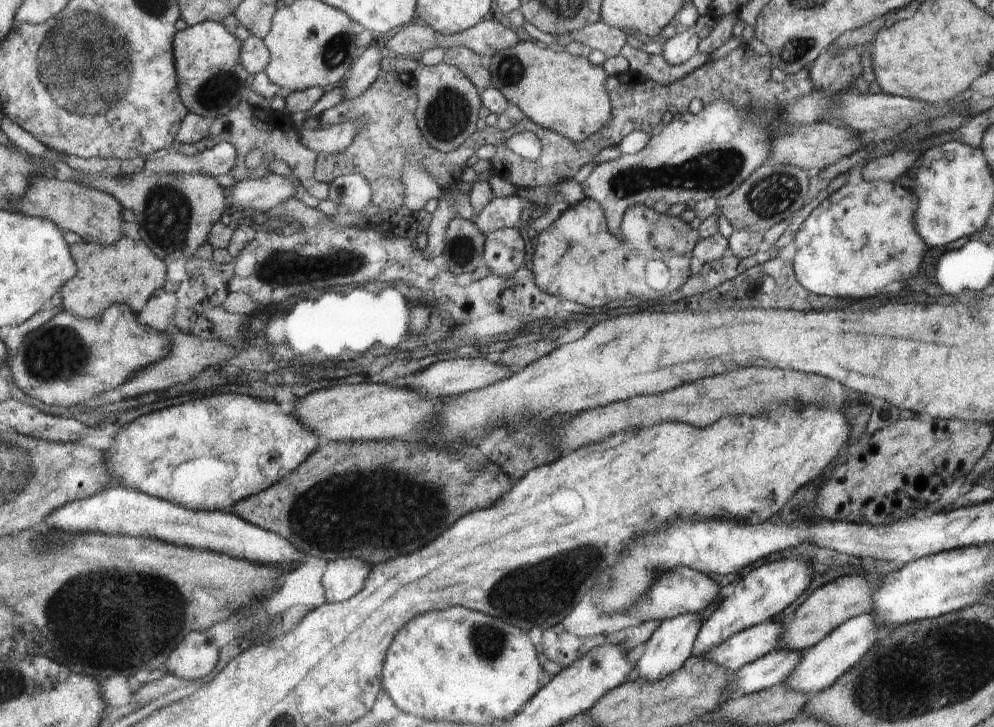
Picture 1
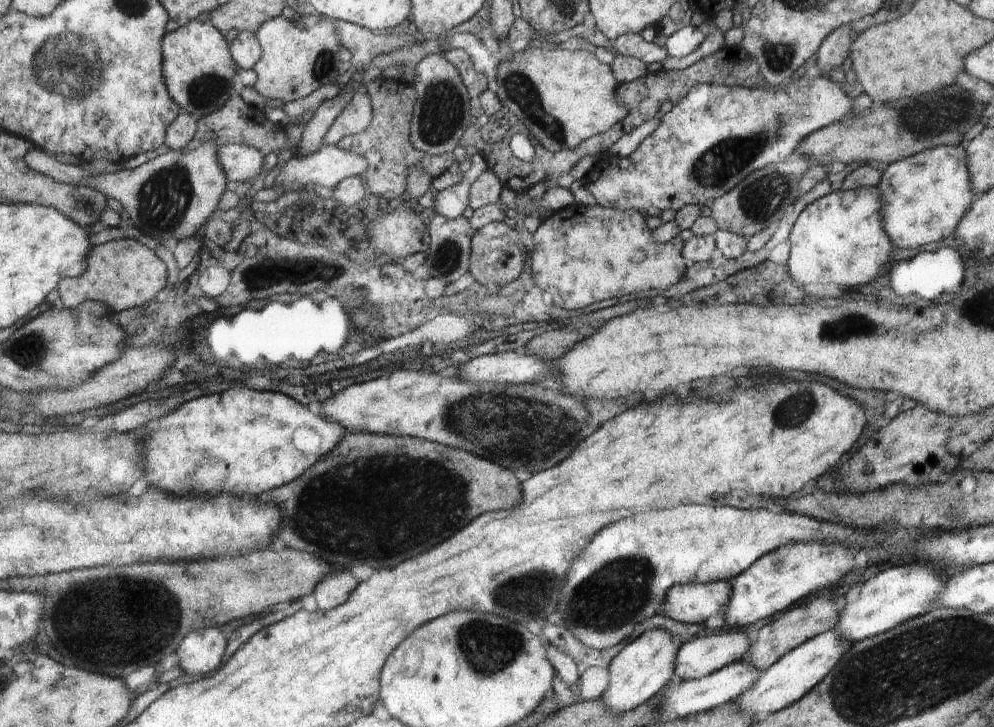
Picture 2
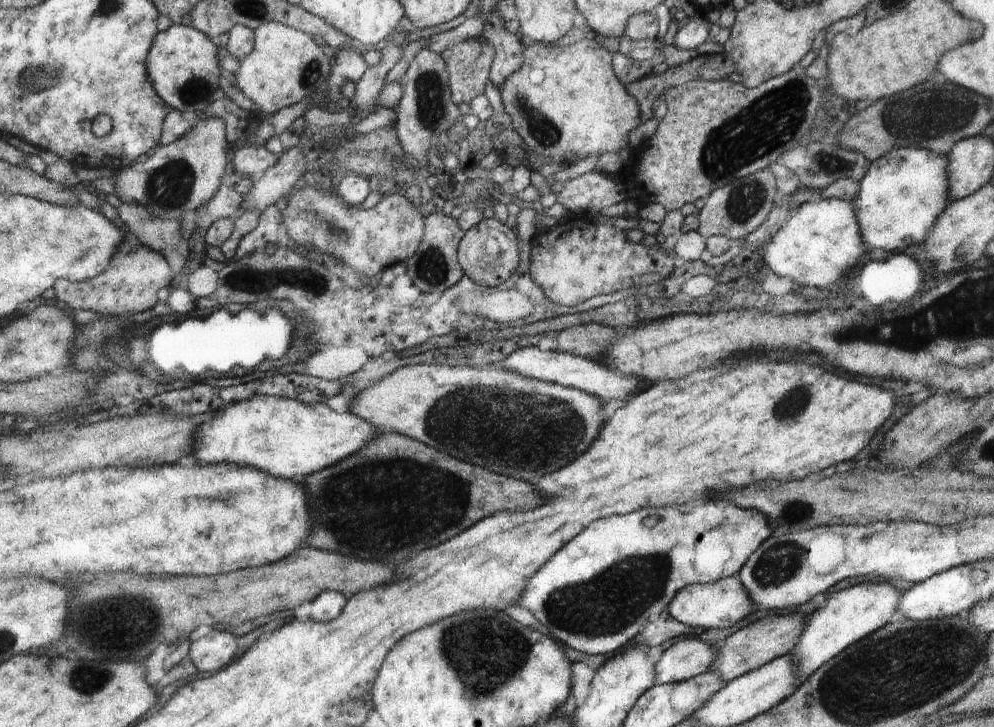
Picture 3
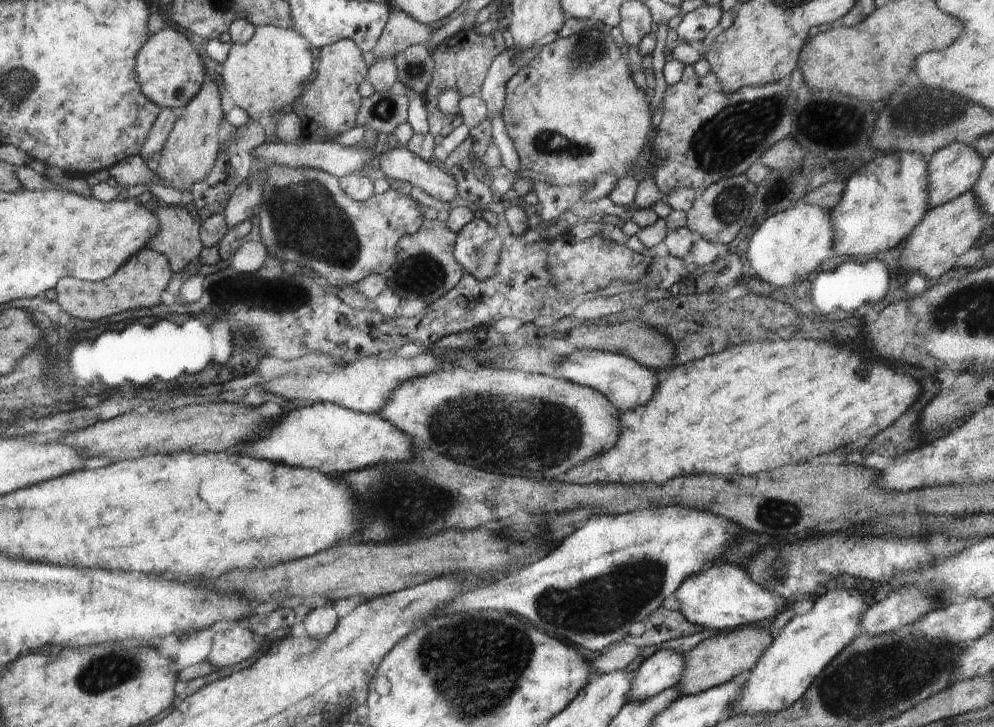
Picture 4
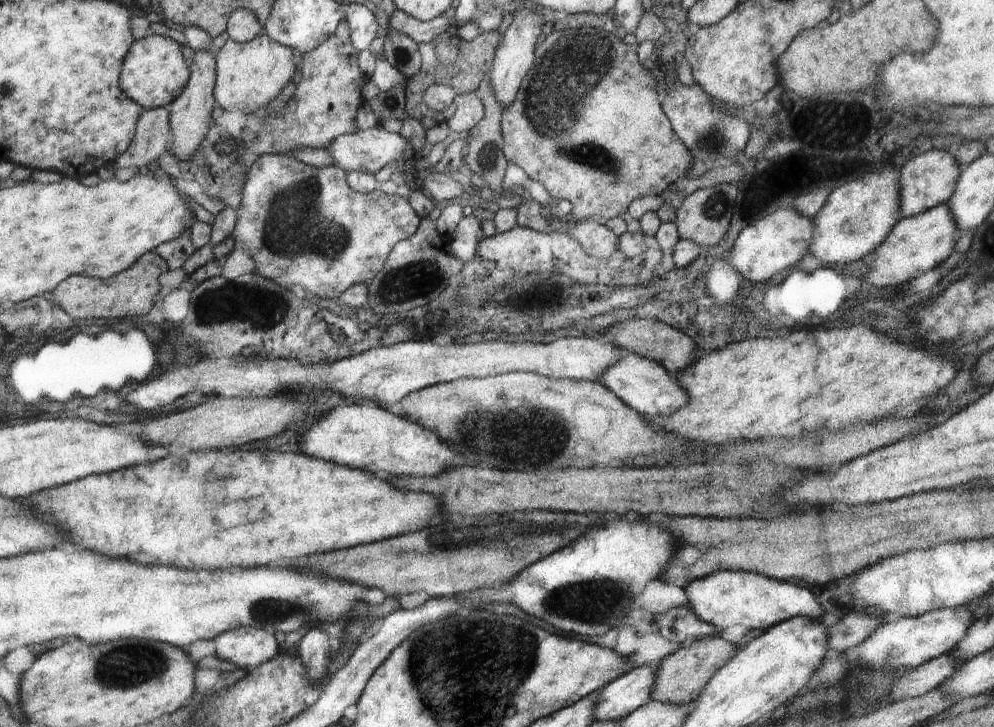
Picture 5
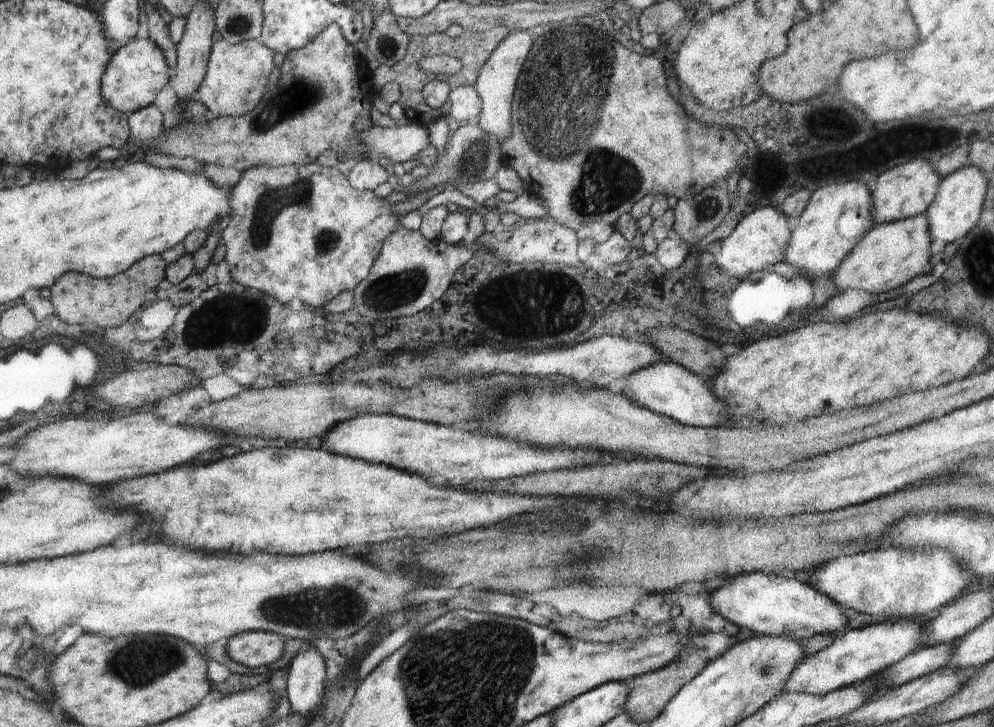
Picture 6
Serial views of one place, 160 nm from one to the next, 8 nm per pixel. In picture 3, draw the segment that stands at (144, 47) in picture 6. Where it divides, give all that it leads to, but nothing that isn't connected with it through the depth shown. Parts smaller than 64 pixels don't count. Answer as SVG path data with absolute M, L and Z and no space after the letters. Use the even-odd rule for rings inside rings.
M180 21L174 22L172 26L164 31L160 31L156 36L156 48L152 48L152 56L147 56L147 71L152 72L152 84L156 84L156 92L171 105L172 109L192 116L202 113L206 108L206 82L208 82L208 106L214 102L214 92L218 88L218 78L220 76L220 62L216 56L218 48L210 42L210 37L192 25L183 25Z

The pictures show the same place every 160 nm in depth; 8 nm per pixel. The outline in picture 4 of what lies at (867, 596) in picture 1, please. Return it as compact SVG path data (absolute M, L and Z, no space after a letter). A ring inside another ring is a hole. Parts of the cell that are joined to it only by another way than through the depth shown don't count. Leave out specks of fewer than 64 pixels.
M751 626L721 632L706 638L690 652L684 653L687 671L684 671L683 679L678 684L681 694L695 695L719 687L721 684L730 683L738 676L750 672L772 641L773 635L769 628L752 628Z

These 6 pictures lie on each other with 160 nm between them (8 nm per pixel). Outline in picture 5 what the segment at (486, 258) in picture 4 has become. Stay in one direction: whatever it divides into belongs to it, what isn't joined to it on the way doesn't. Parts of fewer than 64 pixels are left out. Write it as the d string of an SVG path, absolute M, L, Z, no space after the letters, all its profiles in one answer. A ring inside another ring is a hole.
M474 216L462 217L448 240L451 251L460 260L465 264L472 262L477 257L478 245L482 240L481 221Z

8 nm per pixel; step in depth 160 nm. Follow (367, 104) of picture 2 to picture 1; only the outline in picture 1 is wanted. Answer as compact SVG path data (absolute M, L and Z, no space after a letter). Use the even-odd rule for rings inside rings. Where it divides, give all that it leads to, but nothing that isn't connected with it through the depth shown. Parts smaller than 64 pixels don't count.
M346 121L330 125L327 129L309 129L303 127L299 131L300 142L313 150L318 156L343 153L354 140L356 132L361 129L363 121Z

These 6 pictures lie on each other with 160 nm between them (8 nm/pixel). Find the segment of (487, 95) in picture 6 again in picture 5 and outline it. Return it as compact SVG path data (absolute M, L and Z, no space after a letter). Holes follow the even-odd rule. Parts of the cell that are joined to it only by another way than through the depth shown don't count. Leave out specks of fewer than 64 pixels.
M524 5L518 7L513 15L514 18L512 18L512 22L510 22L502 36L502 42L500 42L499 48L495 52L494 62L488 72L488 79L492 83L495 97L501 102L504 109L516 100L517 92L522 86L524 78L534 66L534 48L536 48L538 36L542 34L542 18L536 10Z

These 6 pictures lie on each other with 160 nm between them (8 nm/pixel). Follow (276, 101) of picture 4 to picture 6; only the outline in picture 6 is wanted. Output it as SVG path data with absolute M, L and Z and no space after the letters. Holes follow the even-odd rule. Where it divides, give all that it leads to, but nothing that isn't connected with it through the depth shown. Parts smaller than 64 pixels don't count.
M224 39L215 42L207 64L207 75L196 92L197 98L218 117L233 117L254 110L271 85L271 74L276 68L273 61L275 53L259 39L236 44Z

